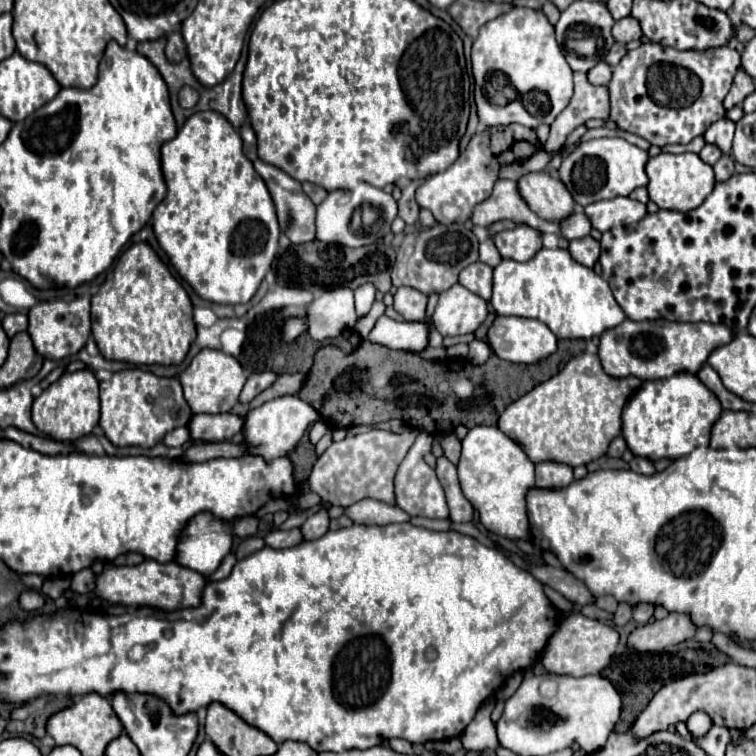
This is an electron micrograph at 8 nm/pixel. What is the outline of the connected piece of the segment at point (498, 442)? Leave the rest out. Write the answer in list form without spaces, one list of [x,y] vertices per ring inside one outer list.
[[[475,426],[463,438],[457,470],[465,498],[479,512],[479,520],[489,532],[511,540],[529,538],[525,492],[535,486],[535,464],[519,444],[505,436],[497,426]]]

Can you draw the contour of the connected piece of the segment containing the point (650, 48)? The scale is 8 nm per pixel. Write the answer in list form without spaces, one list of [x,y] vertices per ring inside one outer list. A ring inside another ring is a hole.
[[[643,42],[639,48],[629,50],[623,60],[613,68],[613,78],[607,84],[611,96],[609,120],[621,130],[637,134],[651,144],[663,148],[665,144],[689,144],[693,138],[705,134],[705,130],[725,116],[723,100],[733,84],[733,76],[741,66],[741,56],[731,46],[709,48],[705,52],[673,50],[661,44]]]

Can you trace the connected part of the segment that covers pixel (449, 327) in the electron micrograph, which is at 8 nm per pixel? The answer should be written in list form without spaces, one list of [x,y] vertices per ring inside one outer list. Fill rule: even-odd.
[[[453,284],[449,290],[439,294],[439,302],[431,318],[441,336],[469,334],[487,318],[487,302],[467,288]]]

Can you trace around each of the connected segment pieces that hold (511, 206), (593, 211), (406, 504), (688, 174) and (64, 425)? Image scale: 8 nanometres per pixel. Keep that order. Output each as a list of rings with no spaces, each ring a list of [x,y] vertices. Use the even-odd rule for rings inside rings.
[[[497,180],[489,198],[479,202],[473,208],[471,222],[477,226],[491,226],[499,220],[513,220],[519,224],[527,224],[539,232],[559,232],[557,222],[547,222],[539,218],[521,198],[517,190],[517,182],[513,180]]]
[[[617,196],[611,200],[599,200],[595,204],[589,204],[585,208],[585,214],[589,216],[593,228],[597,228],[599,232],[607,232],[615,226],[627,226],[639,222],[647,214],[647,208],[637,200]]]
[[[421,431],[417,436],[413,446],[409,449],[405,460],[401,462],[397,474],[394,478],[395,498],[397,506],[403,508],[409,516],[425,516],[425,518],[449,518],[449,508],[445,502],[445,492],[435,476],[435,470],[427,466],[424,461],[424,454],[417,454],[417,451],[429,452],[429,444],[433,442],[434,436],[425,431]],[[421,445],[421,448],[418,446]],[[421,449],[421,450],[419,450]]]
[[[685,152],[685,154],[659,154],[655,158],[649,158],[647,166],[649,176],[649,198],[663,210],[677,210],[677,212],[689,212],[703,204],[703,200],[713,192],[715,178],[713,168],[705,164],[697,154]]]
[[[77,370],[73,374],[63,374],[57,382],[41,392],[33,402],[33,422],[35,426],[53,440],[77,440],[81,436],[91,434],[91,430],[99,424],[101,402],[99,402],[99,380],[91,370]]]

